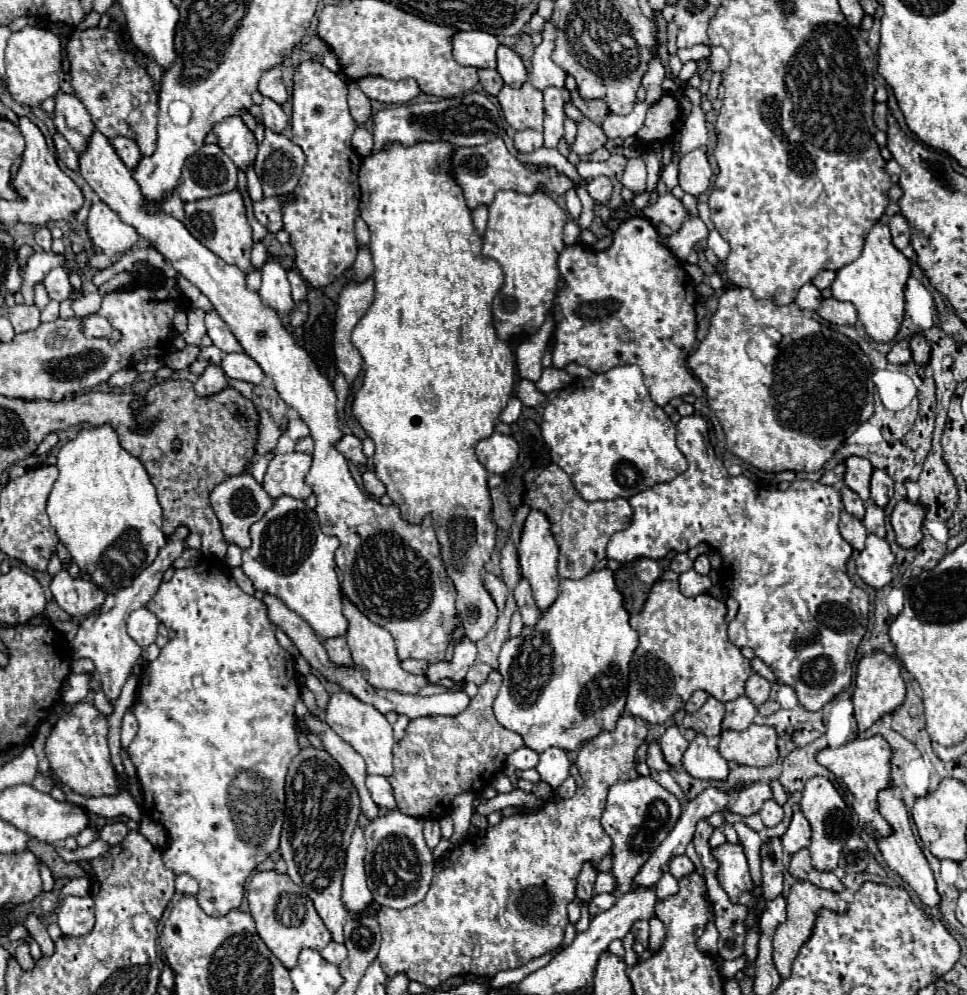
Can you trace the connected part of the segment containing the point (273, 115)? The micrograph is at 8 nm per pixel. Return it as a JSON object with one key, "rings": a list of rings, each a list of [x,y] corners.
{"rings":[[[263,99],[261,103],[261,111],[263,111],[263,123],[267,129],[271,129],[273,133],[281,133],[287,127],[287,115],[283,113],[281,105],[275,103],[273,99]]]}

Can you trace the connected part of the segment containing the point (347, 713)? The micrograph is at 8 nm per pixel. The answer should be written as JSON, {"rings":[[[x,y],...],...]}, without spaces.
{"rings":[[[347,691],[333,693],[325,709],[325,723],[365,759],[367,773],[383,775],[383,777],[389,777],[393,773],[393,753],[391,753],[395,745],[393,727],[385,719],[385,715],[381,715],[373,705],[359,701],[355,695]]]}

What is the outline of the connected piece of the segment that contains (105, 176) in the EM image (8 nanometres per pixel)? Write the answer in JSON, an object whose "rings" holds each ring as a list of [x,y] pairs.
{"rings":[[[97,129],[93,131],[85,153],[79,155],[79,171],[99,199],[107,203],[121,221],[133,225],[141,237],[149,239],[159,253],[213,303],[245,353],[273,379],[279,397],[307,423],[311,439],[315,441],[307,483],[317,495],[315,511],[321,531],[325,535],[335,535],[341,541],[335,551],[335,563],[343,573],[345,595],[361,613],[393,635],[399,659],[423,659],[427,663],[443,661],[451,633],[461,621],[461,615],[455,609],[457,589],[445,573],[433,521],[425,515],[419,525],[411,525],[401,519],[397,505],[385,507],[357,487],[349,473],[347,459],[335,447],[345,433],[339,425],[337,399],[329,379],[317,369],[307,351],[297,345],[295,335],[285,329],[279,315],[265,307],[255,291],[247,289],[245,273],[239,267],[225,263],[203,247],[175,217],[161,211],[155,215],[145,213],[139,185],[133,181],[131,171],[119,159],[109,139]]]}

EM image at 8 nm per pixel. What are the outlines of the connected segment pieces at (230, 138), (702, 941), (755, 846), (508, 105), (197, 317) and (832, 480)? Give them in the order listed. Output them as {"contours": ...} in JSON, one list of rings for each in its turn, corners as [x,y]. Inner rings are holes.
{"contours":[[[[227,117],[223,123],[213,127],[213,133],[219,135],[219,147],[229,155],[229,159],[247,169],[255,161],[257,141],[255,135],[247,129],[247,125],[239,117]]],[[[709,921],[709,925],[705,927],[705,933],[697,941],[697,947],[709,957],[717,957],[717,939],[719,939],[717,927],[713,925],[713,921]]],[[[735,823],[735,831],[739,835],[739,843],[745,849],[747,861],[749,861],[749,871],[753,879],[753,887],[757,889],[761,885],[761,859],[759,859],[759,847],[761,847],[761,835],[747,827],[745,823]]],[[[529,81],[521,85],[521,89],[503,85],[497,99],[499,99],[499,105],[503,109],[507,123],[515,131],[519,129],[541,131],[543,129],[543,93],[537,91]]],[[[191,309],[189,311],[189,327],[183,333],[183,339],[185,339],[187,345],[201,345],[201,339],[205,335],[203,317],[205,317],[203,309]]],[[[839,463],[833,471],[825,471],[825,473],[823,473],[821,483],[823,483],[823,485],[835,485],[835,483],[839,483],[839,481],[843,479],[843,473],[845,473],[845,465]]]]}

